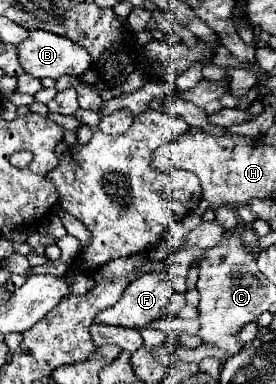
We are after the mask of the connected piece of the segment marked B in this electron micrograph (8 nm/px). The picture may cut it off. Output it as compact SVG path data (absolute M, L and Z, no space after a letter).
M32 29L28 39L18 43L16 47L18 47L20 65L24 67L24 71L30 73L32 77L38 77L38 79L42 79L42 77L58 79L60 75L82 75L92 63L90 55L84 47L74 43L72 39L66 39L66 37L60 37L54 33L46 33L42 29Z

